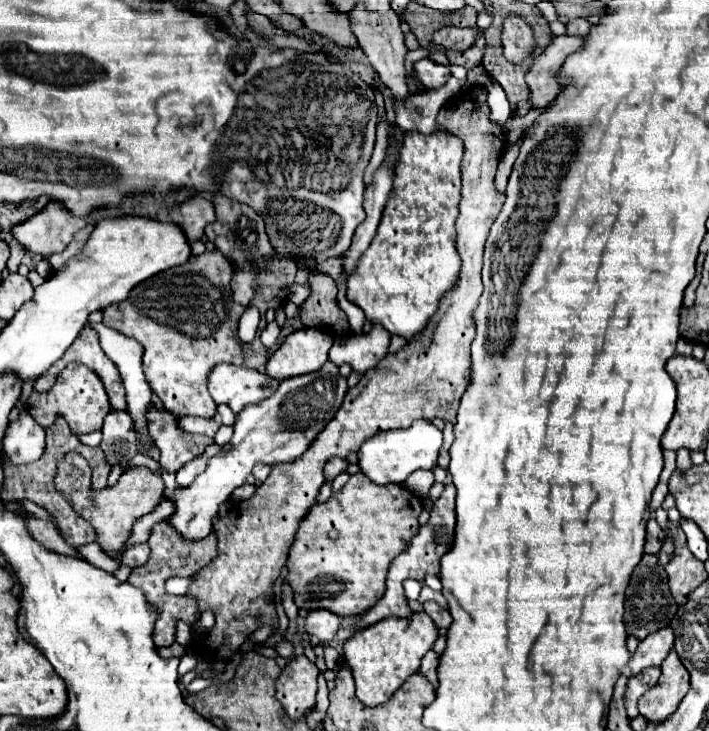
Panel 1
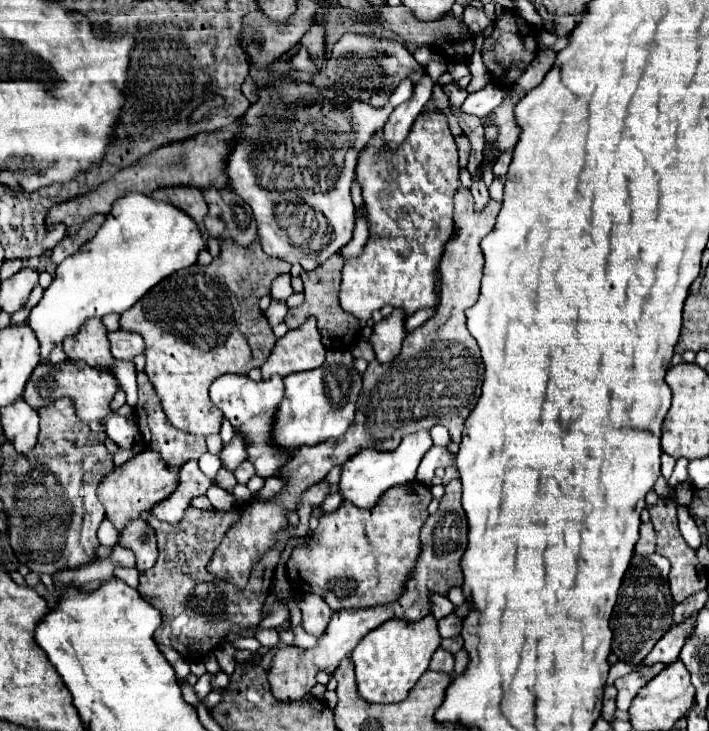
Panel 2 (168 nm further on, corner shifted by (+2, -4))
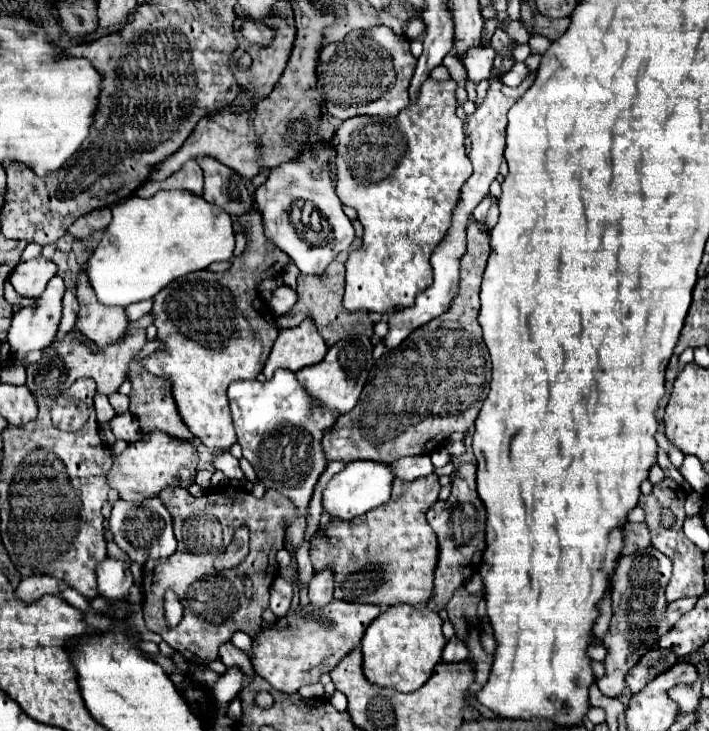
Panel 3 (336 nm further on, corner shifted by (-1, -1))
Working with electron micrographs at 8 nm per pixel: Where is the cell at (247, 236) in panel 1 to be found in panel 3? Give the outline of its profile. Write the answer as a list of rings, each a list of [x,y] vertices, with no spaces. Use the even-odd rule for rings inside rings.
[[[202,157],[198,163],[204,171],[204,199],[208,203],[222,207],[232,217],[240,217],[252,209],[254,201],[248,195],[246,181],[238,173],[212,157]]]

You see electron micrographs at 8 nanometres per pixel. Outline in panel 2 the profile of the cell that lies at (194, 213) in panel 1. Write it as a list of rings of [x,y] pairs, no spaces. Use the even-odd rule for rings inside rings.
[[[161,188],[151,194],[155,200],[165,200],[173,204],[175,208],[189,214],[199,226],[203,224],[203,218],[207,216],[207,204],[203,200],[203,194],[199,188]]]

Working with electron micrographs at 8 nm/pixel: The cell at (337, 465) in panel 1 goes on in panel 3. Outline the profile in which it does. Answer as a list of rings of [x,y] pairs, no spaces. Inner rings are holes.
[[[166,487],[158,497],[174,517],[174,535],[178,539],[178,549],[166,559],[152,559],[144,565],[144,621],[150,631],[158,633],[190,663],[208,667],[210,661],[218,659],[218,647],[226,643],[234,631],[244,631],[252,637],[260,633],[262,611],[268,607],[268,591],[278,575],[276,553],[278,549],[282,549],[286,529],[282,521],[290,525],[296,515],[296,507],[290,499],[274,489],[268,489],[262,499],[256,499],[242,487],[216,487],[216,493],[208,491],[202,497],[192,497],[182,487]],[[242,523],[250,527],[250,553],[242,561],[242,565],[234,567],[232,571],[218,573],[212,567],[212,561],[222,549],[226,549],[226,543],[230,543],[234,531]],[[244,575],[252,579],[252,599],[246,599],[242,593]],[[166,589],[180,591],[180,601],[186,609],[182,623],[174,629],[168,629],[164,621],[162,601]],[[194,609],[200,609],[200,615]]]

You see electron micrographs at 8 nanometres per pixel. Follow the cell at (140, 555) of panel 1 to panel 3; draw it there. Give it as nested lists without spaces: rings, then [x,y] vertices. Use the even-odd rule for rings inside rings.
[[[150,497],[140,503],[122,501],[118,499],[112,507],[112,515],[108,519],[114,543],[128,553],[128,557],[140,565],[144,565],[148,559],[160,559],[170,557],[176,549],[176,537],[172,533],[172,515],[164,507],[164,503],[158,497]]]

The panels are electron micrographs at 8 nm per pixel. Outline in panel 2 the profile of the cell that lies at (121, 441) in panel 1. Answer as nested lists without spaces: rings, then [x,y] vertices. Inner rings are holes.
[[[111,414],[105,422],[105,434],[117,442],[119,448],[123,450],[129,450],[133,446],[133,440],[135,440],[135,434],[137,434],[137,428],[131,426],[127,422],[125,416],[119,416],[119,414]]]

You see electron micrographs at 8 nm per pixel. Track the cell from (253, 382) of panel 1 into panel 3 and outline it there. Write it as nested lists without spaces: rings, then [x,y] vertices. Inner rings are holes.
[[[278,369],[274,377],[264,383],[234,381],[228,387],[228,399],[234,417],[234,429],[238,435],[238,443],[242,445],[244,457],[250,461],[266,489],[278,489],[278,493],[290,497],[290,501],[294,501],[294,507],[298,509],[298,517],[286,529],[286,539],[288,535],[300,537],[298,541],[288,539],[292,560],[289,566],[279,569],[281,577],[291,582],[297,574],[293,566],[296,564],[296,553],[306,531],[306,509],[312,499],[318,477],[328,467],[328,461],[322,453],[322,437],[326,435],[326,429],[334,427],[338,413],[322,409],[320,401],[314,401],[310,393],[302,389],[296,375],[286,369]]]

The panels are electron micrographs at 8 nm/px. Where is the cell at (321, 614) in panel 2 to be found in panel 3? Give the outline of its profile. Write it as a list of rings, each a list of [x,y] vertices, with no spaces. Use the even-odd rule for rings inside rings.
[[[330,569],[316,571],[312,581],[310,581],[310,603],[316,607],[324,607],[332,601],[332,591],[334,591],[334,575]]]

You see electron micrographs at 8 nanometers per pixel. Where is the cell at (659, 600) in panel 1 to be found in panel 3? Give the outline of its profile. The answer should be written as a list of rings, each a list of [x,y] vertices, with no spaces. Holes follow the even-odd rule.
[[[654,547],[636,551],[634,555],[620,557],[610,577],[612,583],[612,621],[604,637],[606,647],[606,675],[598,679],[598,687],[606,697],[618,697],[626,689],[626,673],[638,663],[638,659],[650,651],[656,643],[656,621],[666,611],[664,587],[672,575],[672,561]]]

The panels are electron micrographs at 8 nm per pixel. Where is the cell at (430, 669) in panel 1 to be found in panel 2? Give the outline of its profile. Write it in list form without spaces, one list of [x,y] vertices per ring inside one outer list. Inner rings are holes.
[[[439,648],[439,650],[433,654],[429,668],[431,668],[431,670],[437,670],[437,672],[441,670],[441,672],[445,672],[445,674],[453,674],[453,654],[449,654],[449,652],[445,652],[445,650]]]

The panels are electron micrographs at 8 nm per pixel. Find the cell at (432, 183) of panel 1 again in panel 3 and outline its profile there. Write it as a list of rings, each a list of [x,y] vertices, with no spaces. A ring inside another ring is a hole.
[[[428,79],[422,83],[418,99],[410,101],[396,117],[356,115],[342,121],[334,133],[336,193],[344,205],[356,209],[358,221],[364,227],[362,247],[352,251],[346,261],[344,307],[348,311],[366,309],[386,313],[390,307],[410,307],[414,305],[414,297],[426,291],[434,279],[430,255],[446,237],[452,211],[460,197],[460,187],[472,173],[464,145],[464,121],[456,115],[456,87],[456,81]]]

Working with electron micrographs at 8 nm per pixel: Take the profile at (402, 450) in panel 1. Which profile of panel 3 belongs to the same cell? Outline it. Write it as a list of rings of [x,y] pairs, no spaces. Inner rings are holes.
[[[354,461],[328,481],[326,489],[322,491],[322,507],[332,519],[352,521],[354,517],[390,501],[392,481],[394,481],[394,475],[390,465],[382,465],[374,461]]]

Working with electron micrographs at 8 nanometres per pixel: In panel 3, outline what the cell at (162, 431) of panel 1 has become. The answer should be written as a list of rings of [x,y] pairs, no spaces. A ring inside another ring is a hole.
[[[155,338],[152,341],[147,341],[141,351],[139,358],[133,360],[128,366],[127,379],[132,383],[132,391],[130,391],[130,413],[138,419],[140,429],[142,431],[152,431],[152,429],[160,429],[172,437],[180,437],[180,439],[192,439],[192,433],[186,429],[174,397],[172,397],[172,389],[170,389],[170,381],[164,381],[162,377],[156,377],[146,370],[142,370],[142,360],[151,355],[162,346],[161,341]]]

